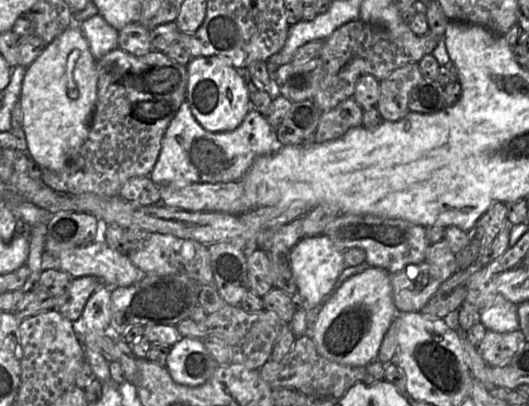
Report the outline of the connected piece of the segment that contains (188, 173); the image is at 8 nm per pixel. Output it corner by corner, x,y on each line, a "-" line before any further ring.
185,100
164,134
159,157
149,177
157,185
175,183
177,186
238,181
259,156
270,154
279,146
275,129
255,108
247,112
235,130
210,132
197,122

